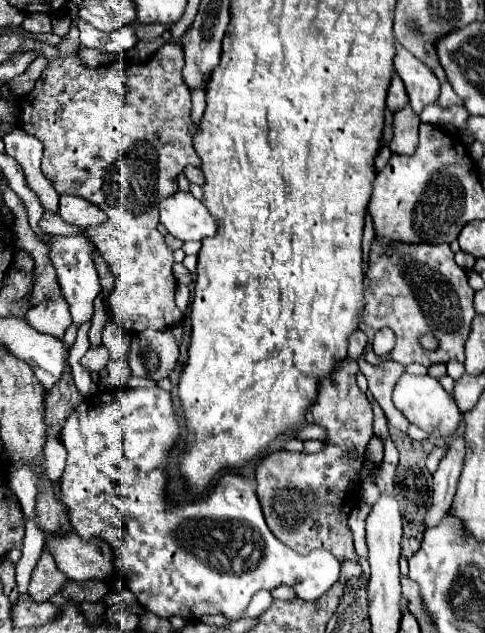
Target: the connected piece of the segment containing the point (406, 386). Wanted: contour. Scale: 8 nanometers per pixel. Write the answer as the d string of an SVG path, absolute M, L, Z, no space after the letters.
M403 373L393 389L393 403L395 407L417 427L423 431L435 435L435 437L447 437L457 431L461 413L455 405L455 399L441 387L441 383L431 375L409 375Z

